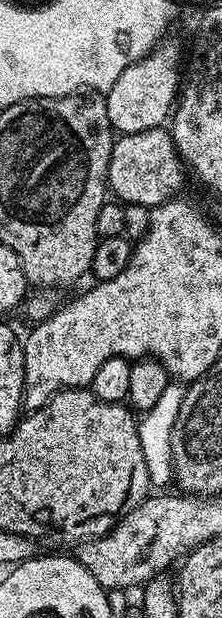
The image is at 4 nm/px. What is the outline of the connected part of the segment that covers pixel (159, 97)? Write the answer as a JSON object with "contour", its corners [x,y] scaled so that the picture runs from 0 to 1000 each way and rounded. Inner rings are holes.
{"contour":[[[766,61],[716,68],[649,94],[595,100],[595,107],[577,107],[577,113],[559,113],[559,120],[541,120],[541,126],[523,126],[523,133],[505,133],[468,152],[500,209],[572,220],[734,206],[770,193],[802,160],[824,110],[829,84]]]}

